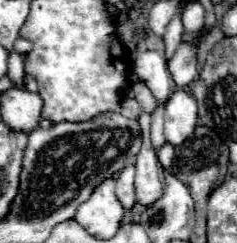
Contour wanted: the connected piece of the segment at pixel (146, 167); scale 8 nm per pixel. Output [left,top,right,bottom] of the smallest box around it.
[135,114,163,206]

